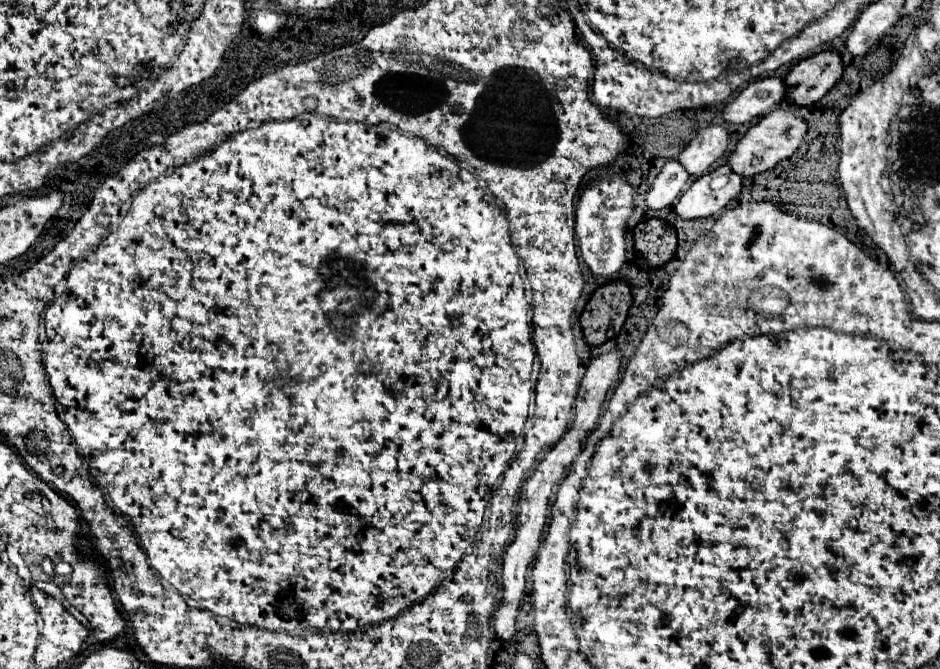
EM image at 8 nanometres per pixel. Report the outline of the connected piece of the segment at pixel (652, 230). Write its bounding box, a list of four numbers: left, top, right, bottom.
[634,218,676,268]

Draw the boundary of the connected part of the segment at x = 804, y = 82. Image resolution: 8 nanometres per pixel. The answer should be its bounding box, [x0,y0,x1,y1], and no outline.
[786,50,844,106]

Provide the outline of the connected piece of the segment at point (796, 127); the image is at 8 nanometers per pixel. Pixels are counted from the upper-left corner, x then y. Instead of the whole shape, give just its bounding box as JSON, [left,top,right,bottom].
[728,110,808,176]

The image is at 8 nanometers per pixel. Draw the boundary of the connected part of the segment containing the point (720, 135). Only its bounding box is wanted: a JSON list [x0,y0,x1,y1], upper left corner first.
[678,124,730,176]

